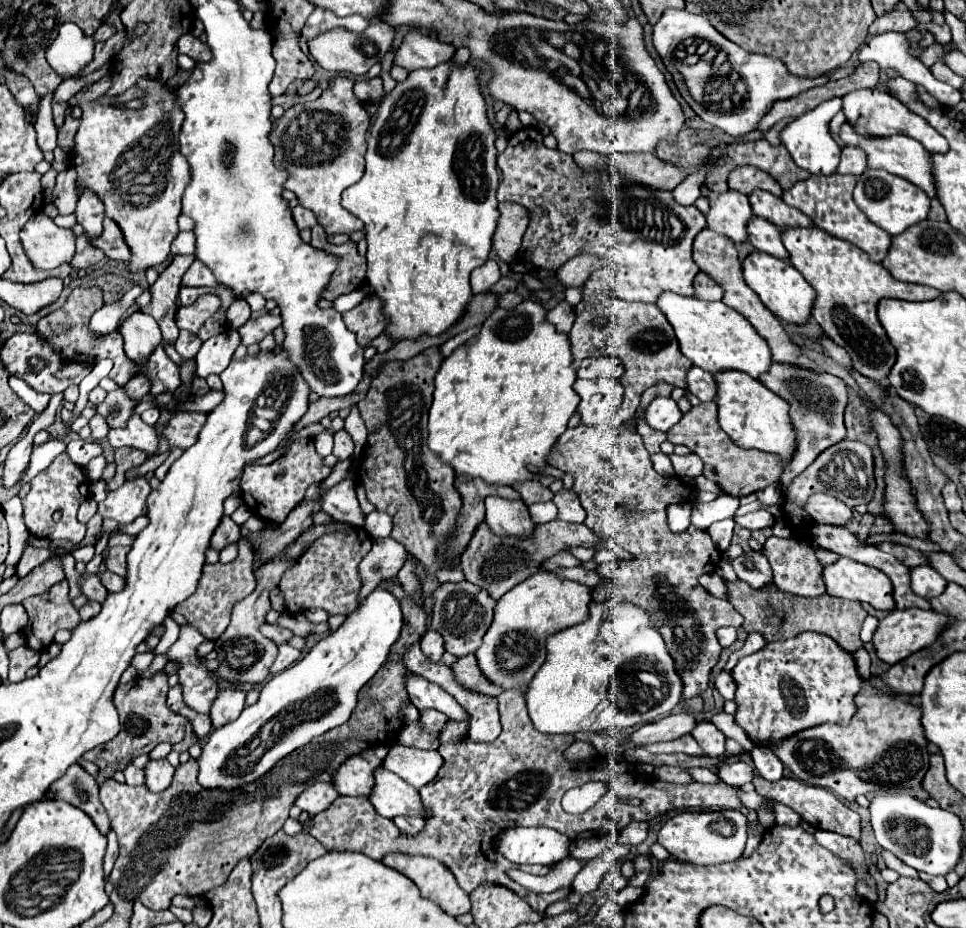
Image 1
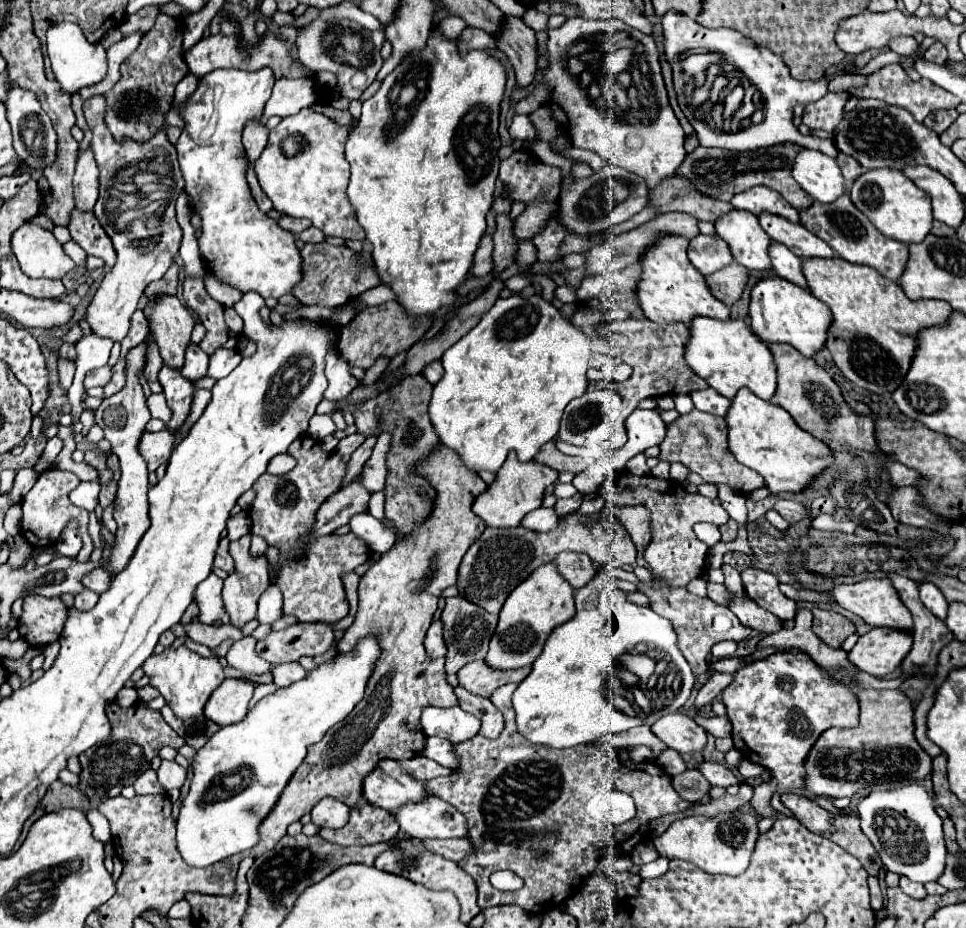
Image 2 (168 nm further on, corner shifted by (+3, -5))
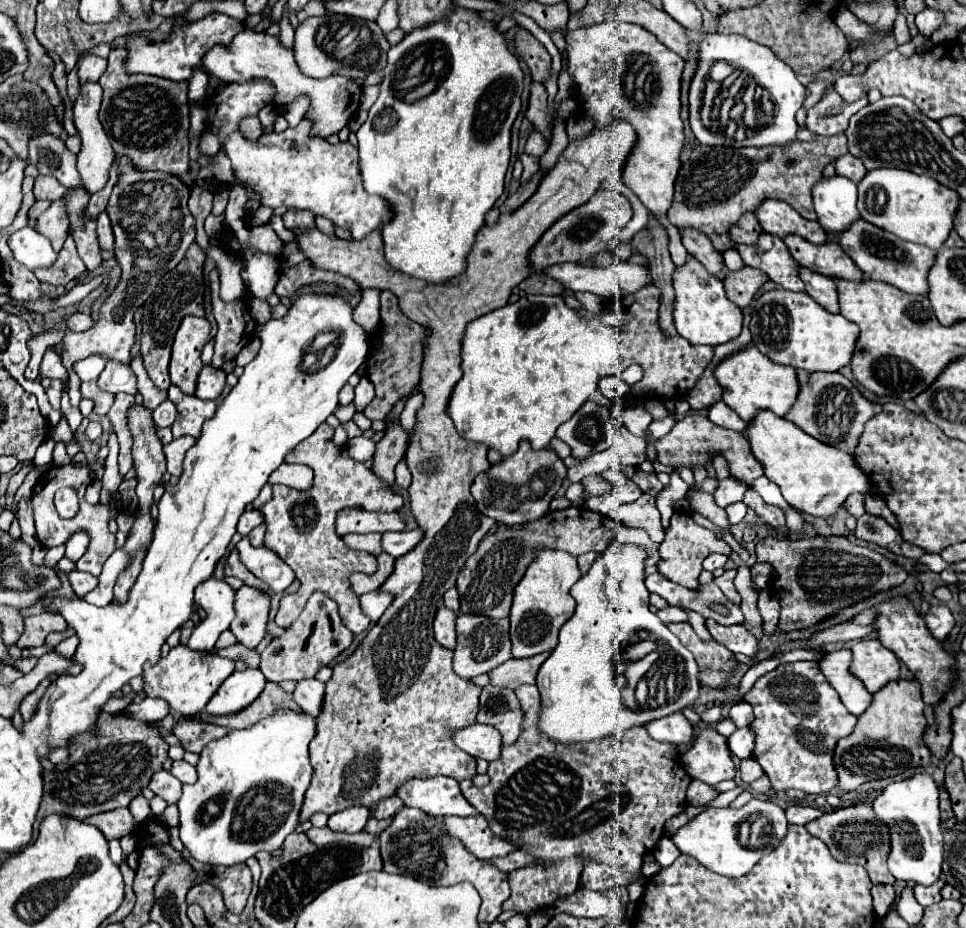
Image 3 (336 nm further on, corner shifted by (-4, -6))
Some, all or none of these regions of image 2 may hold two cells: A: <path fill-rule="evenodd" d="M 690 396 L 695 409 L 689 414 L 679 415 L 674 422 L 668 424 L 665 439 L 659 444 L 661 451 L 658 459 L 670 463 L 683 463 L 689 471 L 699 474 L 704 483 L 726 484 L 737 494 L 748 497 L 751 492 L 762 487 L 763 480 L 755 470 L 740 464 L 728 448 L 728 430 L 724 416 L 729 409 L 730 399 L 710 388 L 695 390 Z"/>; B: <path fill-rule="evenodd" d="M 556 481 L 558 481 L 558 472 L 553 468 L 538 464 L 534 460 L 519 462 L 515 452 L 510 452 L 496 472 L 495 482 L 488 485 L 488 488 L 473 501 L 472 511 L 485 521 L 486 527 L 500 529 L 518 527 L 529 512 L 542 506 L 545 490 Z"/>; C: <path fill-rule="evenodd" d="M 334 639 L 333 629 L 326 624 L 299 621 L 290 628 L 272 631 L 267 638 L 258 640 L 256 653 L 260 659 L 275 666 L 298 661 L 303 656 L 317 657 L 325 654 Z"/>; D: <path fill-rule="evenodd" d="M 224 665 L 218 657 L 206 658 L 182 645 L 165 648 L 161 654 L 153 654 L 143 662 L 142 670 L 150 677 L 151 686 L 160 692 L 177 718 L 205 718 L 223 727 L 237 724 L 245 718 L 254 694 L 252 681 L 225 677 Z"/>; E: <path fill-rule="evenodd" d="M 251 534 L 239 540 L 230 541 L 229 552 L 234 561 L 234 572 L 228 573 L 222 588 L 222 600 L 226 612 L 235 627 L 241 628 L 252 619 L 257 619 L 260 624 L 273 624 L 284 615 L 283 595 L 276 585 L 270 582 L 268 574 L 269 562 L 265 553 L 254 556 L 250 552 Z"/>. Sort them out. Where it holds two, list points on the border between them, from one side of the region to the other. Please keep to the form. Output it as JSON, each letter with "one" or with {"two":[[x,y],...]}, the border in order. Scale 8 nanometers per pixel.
{"A":{"two":[[695,409],[709,413],[723,417]]},"B":"one","C":"one","D":{"two":[[226,677],[206,701],[202,712],[204,717]]},"E":{"two":[[271,585],[258,597],[256,617]]}}

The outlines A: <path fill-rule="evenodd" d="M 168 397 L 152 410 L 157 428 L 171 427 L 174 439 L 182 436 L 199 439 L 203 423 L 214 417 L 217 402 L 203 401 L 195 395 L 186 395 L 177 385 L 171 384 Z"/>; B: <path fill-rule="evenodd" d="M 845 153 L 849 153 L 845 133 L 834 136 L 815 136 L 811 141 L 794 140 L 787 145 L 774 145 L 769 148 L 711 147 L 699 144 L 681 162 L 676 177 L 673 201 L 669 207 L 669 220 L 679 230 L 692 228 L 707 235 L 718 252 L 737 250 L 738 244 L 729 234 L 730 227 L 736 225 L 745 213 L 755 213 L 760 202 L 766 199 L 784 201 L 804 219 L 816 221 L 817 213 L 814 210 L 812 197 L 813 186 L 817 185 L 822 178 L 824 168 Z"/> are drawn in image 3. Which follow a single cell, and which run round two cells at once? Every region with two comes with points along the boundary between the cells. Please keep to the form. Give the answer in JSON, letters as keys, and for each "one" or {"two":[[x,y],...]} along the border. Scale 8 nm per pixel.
{"A":{"two":[[169,397],[176,409],[171,426]]},"B":"one"}

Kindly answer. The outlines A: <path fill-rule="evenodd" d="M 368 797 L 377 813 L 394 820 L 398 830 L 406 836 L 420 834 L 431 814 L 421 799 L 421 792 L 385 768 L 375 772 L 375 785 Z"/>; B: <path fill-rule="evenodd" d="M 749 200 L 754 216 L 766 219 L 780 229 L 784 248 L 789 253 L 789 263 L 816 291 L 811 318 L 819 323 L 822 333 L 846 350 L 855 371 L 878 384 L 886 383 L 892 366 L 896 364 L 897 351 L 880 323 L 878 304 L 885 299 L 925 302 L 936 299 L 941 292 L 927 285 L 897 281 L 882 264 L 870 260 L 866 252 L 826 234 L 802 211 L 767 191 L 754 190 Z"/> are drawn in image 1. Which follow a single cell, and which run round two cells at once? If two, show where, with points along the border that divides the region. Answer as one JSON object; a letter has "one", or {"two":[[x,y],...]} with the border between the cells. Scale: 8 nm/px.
{"A":{"two":[[393,819],[398,815],[402,815],[421,817],[424,820]]},"B":{"two":[[814,226],[789,227],[781,232]]}}

